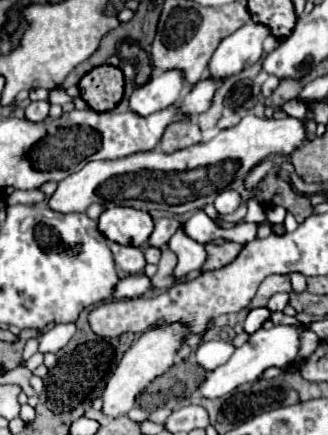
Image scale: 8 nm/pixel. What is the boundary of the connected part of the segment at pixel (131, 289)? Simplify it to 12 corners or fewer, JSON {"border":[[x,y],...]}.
{"border":[[144,275],[120,279],[115,299],[142,296],[151,288]]}

